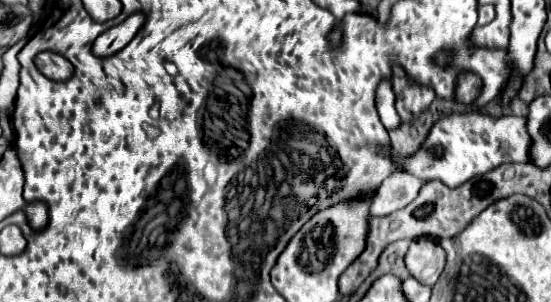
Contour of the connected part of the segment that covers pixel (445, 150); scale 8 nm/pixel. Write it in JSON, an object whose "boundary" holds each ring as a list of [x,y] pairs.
{"boundary":[[[468,111],[440,117],[432,125],[428,139],[424,139],[424,147],[420,153],[402,157],[388,151],[388,159],[392,159],[392,165],[396,165],[398,169],[422,181],[438,179],[448,187],[458,187],[464,181],[476,175],[484,175],[502,163],[528,163],[530,145],[532,139],[526,129],[526,117],[502,115],[496,119],[480,111]]]}

